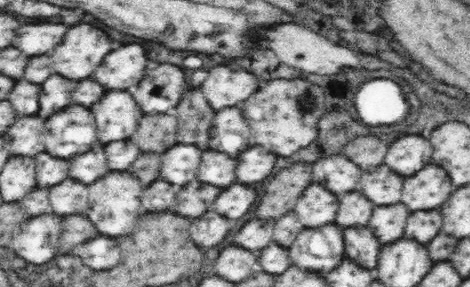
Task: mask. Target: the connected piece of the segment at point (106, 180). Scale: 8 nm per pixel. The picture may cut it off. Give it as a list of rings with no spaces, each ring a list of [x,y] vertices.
[[[126,171],[108,173],[102,179],[88,185],[88,193],[90,193],[88,217],[92,219],[92,223],[96,225],[96,229],[102,235],[108,235],[108,237],[128,235],[128,233],[132,233],[134,223],[138,221],[138,215],[140,215],[140,195],[142,195],[142,191],[144,191],[142,183],[132,173],[126,173]]]

